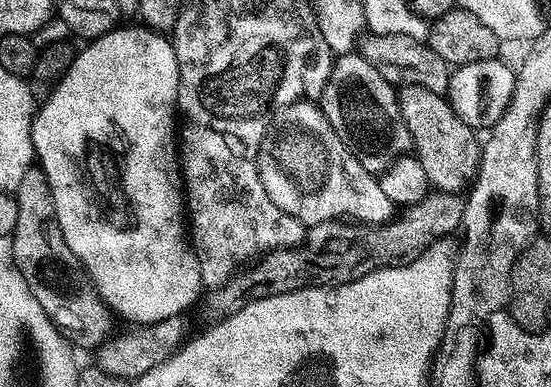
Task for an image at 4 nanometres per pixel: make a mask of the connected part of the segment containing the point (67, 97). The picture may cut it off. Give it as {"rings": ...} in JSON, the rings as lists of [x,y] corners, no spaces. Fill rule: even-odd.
{"rings":[[[115,29],[110,31],[106,35],[102,35],[99,39],[91,39],[85,44],[86,47],[77,52],[72,61],[72,65],[68,69],[66,76],[59,81],[58,86],[50,92],[49,95],[45,96],[44,102],[46,103],[37,108],[34,116],[34,154],[37,162],[40,164],[43,171],[50,181],[50,188],[54,193],[54,212],[58,214],[58,224],[60,229],[64,233],[64,241],[68,241],[68,249],[72,249],[72,253],[76,253],[76,257],[86,267],[86,271],[90,274],[90,280],[94,282],[94,288],[98,291],[98,296],[102,298],[106,306],[110,308],[111,312],[115,316],[123,315],[126,319],[131,319],[129,322],[134,325],[141,325],[143,323],[155,323],[156,321],[164,321],[168,317],[173,315],[182,315],[186,313],[186,310],[193,305],[194,302],[199,299],[203,294],[204,288],[202,285],[202,278],[200,277],[200,261],[196,257],[191,240],[188,238],[188,212],[184,202],[184,180],[182,172],[180,170],[180,147],[176,142],[176,127],[174,131],[174,115],[176,119],[176,104],[178,102],[178,62],[176,61],[176,53],[174,52],[173,42],[165,34],[159,33],[151,29],[142,29],[144,31],[121,31],[121,29]]]}

